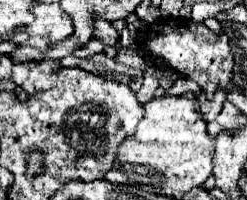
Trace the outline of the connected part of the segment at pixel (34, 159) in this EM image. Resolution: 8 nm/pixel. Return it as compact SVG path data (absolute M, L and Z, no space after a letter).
M29 150L27 166L29 166L29 170L27 170L29 176L35 176L37 172L43 170L43 154L41 154L41 150Z

